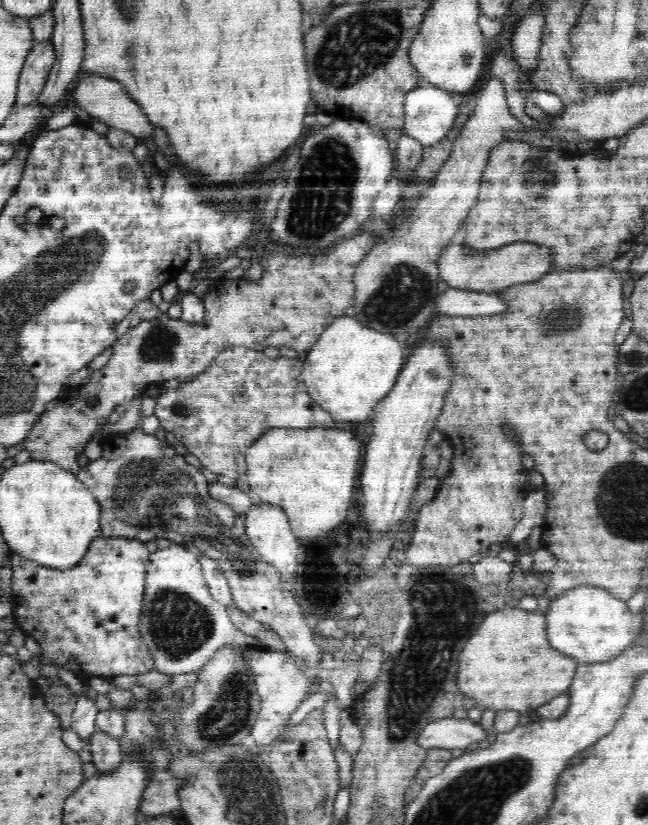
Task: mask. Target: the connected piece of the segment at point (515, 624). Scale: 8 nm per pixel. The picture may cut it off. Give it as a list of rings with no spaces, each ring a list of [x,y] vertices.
[[[516,605],[506,608],[506,610],[490,612],[490,614],[484,618],[482,626],[476,630],[476,634],[470,638],[470,642],[464,646],[462,654],[460,654],[457,672],[457,685],[460,692],[465,694],[468,698],[472,698],[472,700],[477,702],[478,706],[482,709],[492,709],[495,710],[496,713],[504,710],[516,710],[516,713],[520,715],[531,716],[536,713],[537,708],[540,708],[540,706],[543,706],[543,704],[546,704],[549,700],[555,698],[556,695],[568,691],[579,665],[569,656],[557,652],[554,648],[552,648],[552,646],[550,646],[550,641],[546,638],[546,620],[544,620],[544,618],[546,618],[545,614],[540,611],[529,612],[520,609]]]

